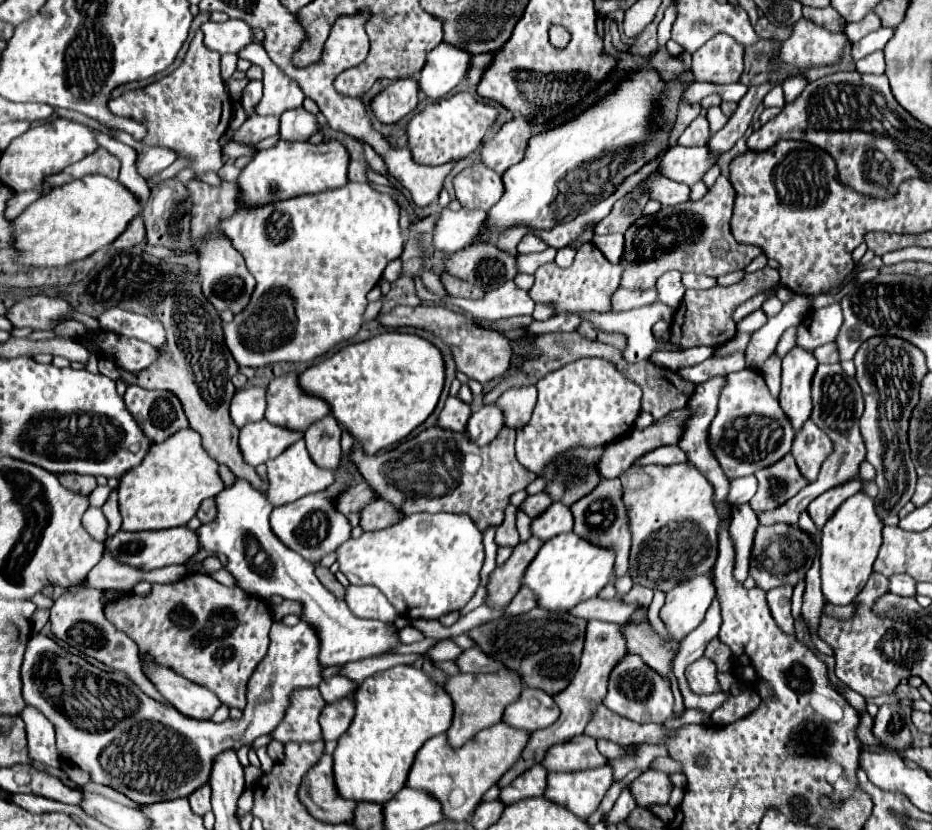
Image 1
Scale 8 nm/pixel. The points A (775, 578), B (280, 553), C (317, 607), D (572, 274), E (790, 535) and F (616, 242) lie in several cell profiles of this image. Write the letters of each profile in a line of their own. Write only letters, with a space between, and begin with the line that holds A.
A E
B C
D
F

